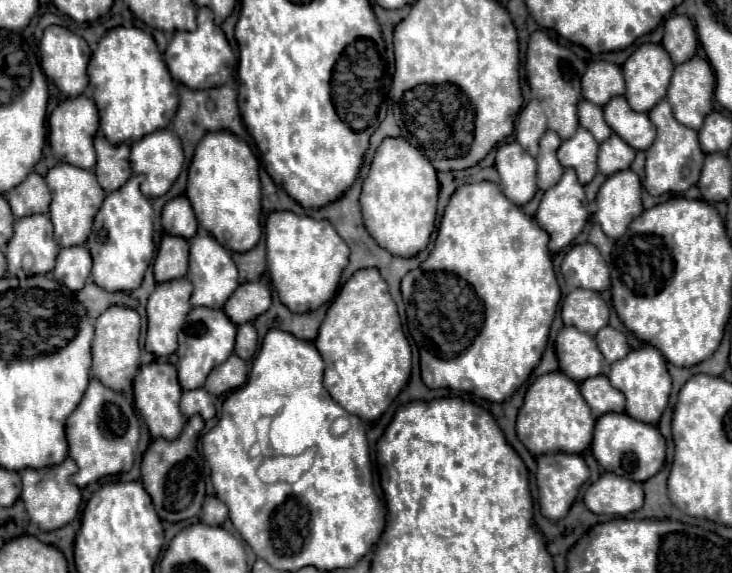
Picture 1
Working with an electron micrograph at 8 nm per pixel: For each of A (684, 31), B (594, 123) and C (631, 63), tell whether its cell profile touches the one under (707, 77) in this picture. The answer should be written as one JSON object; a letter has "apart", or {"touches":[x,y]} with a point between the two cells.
{"A":{"touches":[684,61]},"B":"apart","C":{"touches":[669,81]}}

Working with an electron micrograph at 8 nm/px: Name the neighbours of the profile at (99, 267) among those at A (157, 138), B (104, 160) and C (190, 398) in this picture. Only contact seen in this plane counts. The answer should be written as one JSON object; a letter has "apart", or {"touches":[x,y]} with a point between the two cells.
{"A":{"touches":[140,184]},"B":{"touches":[121,187]},"C":"apart"}

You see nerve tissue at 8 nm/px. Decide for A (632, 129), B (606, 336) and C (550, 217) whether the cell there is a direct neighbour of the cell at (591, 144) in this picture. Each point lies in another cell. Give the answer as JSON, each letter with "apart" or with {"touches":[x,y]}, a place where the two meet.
{"A":"apart","B":"apart","C":{"touches":[575,174]}}

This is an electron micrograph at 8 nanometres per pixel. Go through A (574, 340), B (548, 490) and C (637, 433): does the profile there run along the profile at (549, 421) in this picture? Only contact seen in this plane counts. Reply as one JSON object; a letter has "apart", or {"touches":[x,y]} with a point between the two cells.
{"A":{"touches":[568,376]},"B":{"touches":[558,452]},"C":{"touches":[592,432]}}

